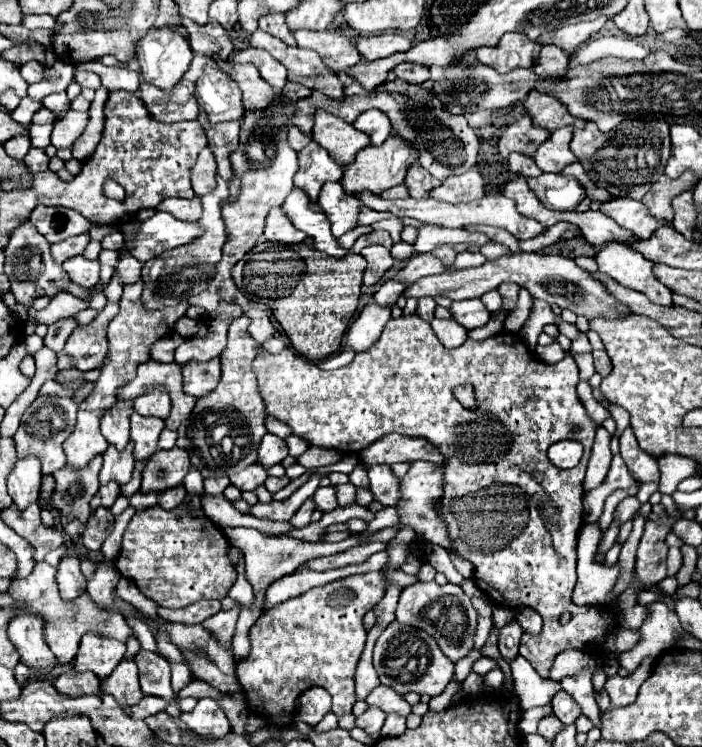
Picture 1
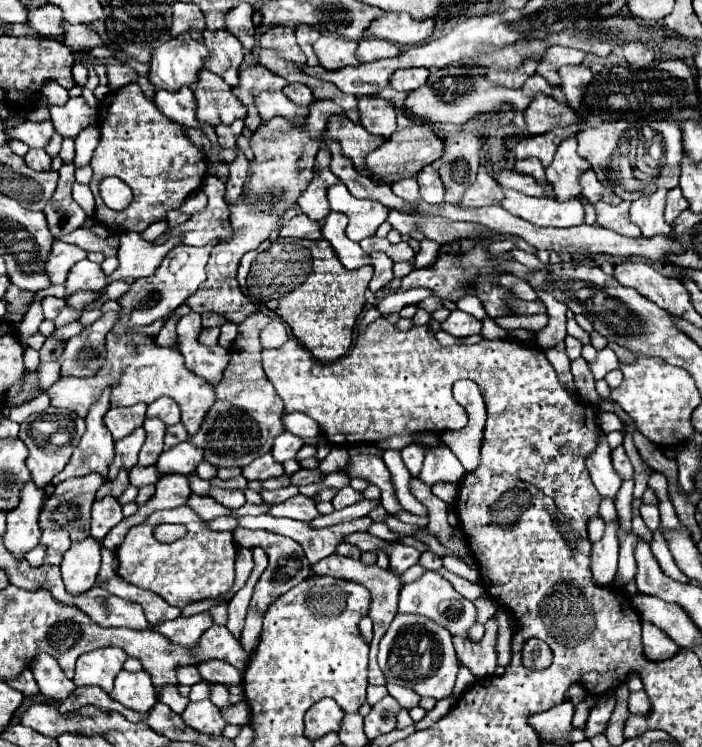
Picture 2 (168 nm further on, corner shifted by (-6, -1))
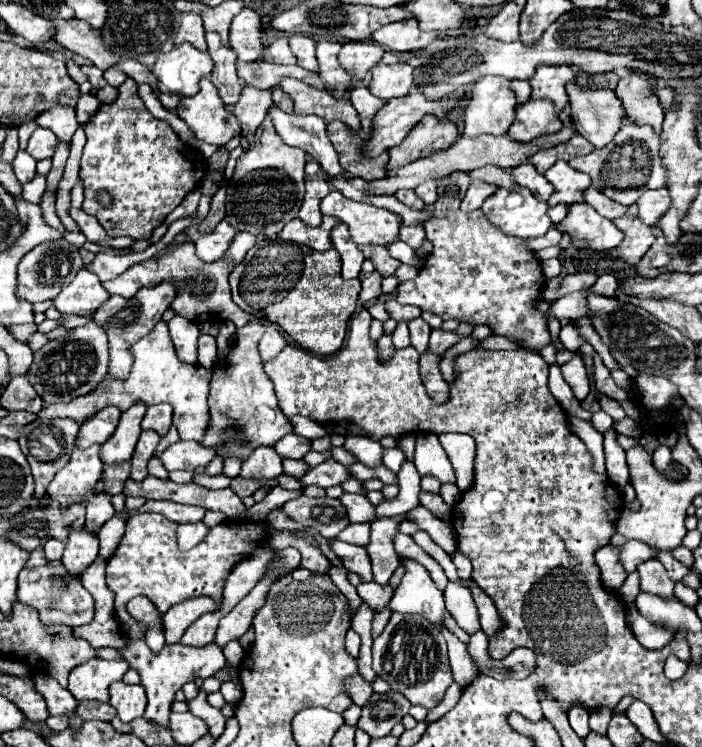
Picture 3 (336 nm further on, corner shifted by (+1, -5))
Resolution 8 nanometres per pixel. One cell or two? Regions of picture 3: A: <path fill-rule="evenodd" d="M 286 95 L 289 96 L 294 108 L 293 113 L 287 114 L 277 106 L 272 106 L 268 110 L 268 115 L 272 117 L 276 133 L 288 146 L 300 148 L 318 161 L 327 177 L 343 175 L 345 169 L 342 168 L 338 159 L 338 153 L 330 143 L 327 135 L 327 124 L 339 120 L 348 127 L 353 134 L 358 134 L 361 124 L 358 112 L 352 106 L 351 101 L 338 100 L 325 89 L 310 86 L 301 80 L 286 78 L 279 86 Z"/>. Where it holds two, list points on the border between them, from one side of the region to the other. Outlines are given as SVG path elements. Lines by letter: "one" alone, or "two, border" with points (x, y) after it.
A: two, border (292, 113), (318, 115), (327, 123)

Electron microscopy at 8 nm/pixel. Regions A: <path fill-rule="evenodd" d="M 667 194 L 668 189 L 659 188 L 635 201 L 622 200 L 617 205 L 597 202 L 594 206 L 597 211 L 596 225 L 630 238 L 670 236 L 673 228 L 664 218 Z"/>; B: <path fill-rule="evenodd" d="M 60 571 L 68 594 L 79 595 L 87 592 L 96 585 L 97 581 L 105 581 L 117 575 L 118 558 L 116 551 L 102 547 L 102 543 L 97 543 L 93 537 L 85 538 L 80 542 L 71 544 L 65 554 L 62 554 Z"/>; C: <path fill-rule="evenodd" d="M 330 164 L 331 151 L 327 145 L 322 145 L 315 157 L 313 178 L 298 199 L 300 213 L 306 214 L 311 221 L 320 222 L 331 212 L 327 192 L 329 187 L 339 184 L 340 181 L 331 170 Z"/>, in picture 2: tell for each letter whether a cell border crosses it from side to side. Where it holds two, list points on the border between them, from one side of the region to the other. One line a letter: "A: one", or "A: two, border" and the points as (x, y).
A: two, border (632, 201), (629, 204), (629, 218), (639, 228), (642, 236)
B: two, border (102, 547), (99, 550), (101, 561), (96, 575), (97, 580)
C: one

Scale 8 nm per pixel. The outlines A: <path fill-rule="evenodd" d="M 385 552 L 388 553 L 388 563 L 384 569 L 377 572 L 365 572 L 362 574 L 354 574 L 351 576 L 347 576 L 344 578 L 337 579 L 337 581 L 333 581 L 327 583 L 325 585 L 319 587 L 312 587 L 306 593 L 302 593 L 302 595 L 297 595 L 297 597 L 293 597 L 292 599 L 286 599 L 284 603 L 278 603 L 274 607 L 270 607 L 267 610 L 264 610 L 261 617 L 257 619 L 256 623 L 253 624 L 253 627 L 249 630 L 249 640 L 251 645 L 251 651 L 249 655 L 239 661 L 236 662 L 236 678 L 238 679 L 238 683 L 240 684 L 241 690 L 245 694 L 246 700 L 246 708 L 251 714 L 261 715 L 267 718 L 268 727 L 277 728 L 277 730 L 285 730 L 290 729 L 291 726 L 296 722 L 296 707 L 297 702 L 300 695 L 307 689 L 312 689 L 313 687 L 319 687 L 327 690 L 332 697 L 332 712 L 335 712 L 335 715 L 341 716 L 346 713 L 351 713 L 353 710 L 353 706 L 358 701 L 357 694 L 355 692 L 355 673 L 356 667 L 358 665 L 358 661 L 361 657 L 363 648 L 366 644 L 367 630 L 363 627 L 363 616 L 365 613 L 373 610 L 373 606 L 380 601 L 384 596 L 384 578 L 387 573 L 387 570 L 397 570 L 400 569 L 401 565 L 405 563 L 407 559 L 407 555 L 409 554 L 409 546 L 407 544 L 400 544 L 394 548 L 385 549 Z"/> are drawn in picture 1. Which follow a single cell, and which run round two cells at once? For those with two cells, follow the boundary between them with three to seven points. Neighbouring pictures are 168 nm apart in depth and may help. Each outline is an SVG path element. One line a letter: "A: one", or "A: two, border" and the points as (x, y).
A: one

